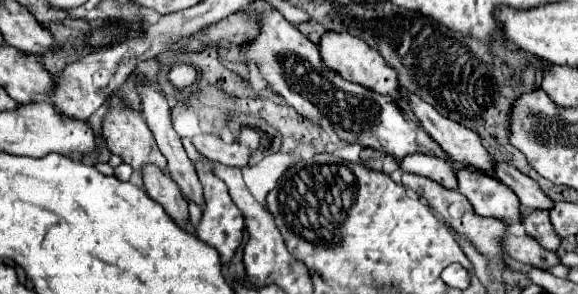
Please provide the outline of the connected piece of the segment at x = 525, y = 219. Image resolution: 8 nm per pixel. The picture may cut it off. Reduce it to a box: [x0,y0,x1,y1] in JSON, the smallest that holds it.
[522,210,560,250]

